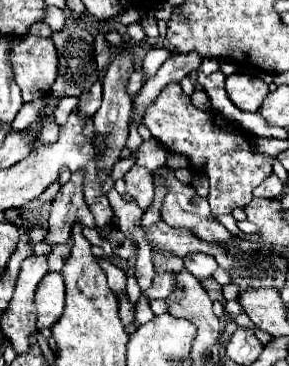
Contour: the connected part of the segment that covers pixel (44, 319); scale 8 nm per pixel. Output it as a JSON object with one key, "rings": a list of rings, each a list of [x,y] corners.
{"rings":[[[46,273],[36,289],[36,311],[38,311],[38,329],[52,327],[65,307],[65,284],[60,273]]]}

